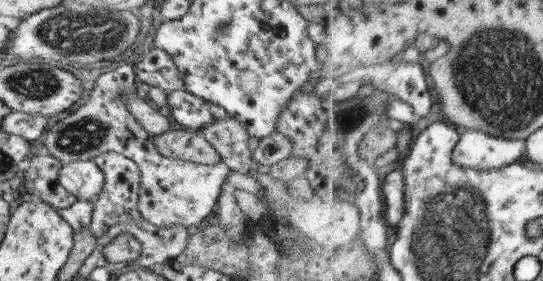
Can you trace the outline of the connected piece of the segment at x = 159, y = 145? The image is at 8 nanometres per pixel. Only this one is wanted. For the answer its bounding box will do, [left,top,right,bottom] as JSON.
[154,128,222,165]

